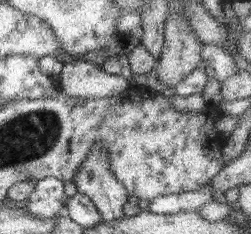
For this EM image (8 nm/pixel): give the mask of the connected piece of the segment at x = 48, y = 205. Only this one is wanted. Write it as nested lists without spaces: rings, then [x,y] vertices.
[[[52,177],[37,180],[33,192],[23,202],[23,207],[37,218],[51,218],[64,210],[68,201],[64,182]]]

